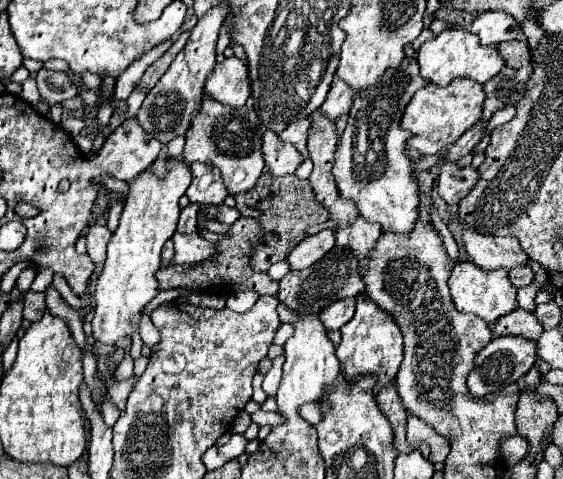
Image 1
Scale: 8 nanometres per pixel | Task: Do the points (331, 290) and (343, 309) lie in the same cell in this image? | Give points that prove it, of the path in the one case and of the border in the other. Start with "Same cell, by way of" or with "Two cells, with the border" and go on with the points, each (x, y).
Two cells, with the border (319, 313), (324, 308), (326, 308), (326, 306), (330, 306), (330, 304), (333, 304), (335, 301), (356, 297)

